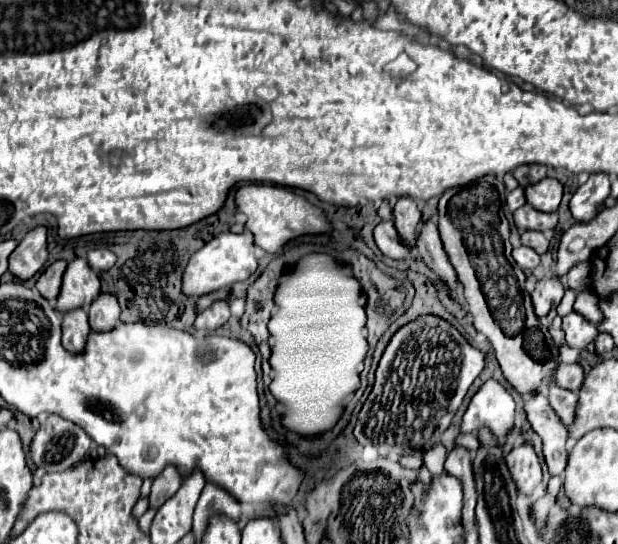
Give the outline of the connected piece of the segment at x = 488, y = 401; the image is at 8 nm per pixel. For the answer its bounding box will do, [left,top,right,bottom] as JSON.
[460,379,514,437]

